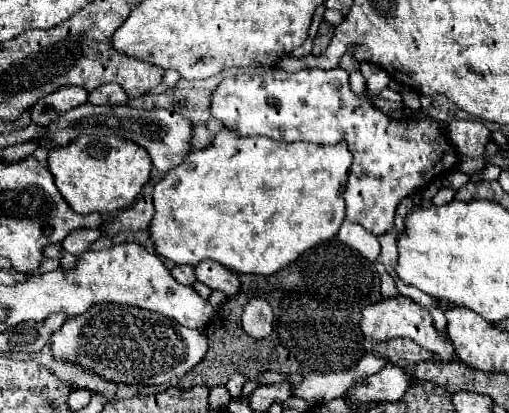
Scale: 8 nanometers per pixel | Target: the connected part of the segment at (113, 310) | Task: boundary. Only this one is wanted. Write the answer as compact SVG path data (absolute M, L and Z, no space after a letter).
M98 304L90 312L66 320L54 336L50 336L52 358L78 364L102 380L114 384L146 384L158 386L180 380L206 354L208 338L194 328L186 328L166 316L120 304Z

